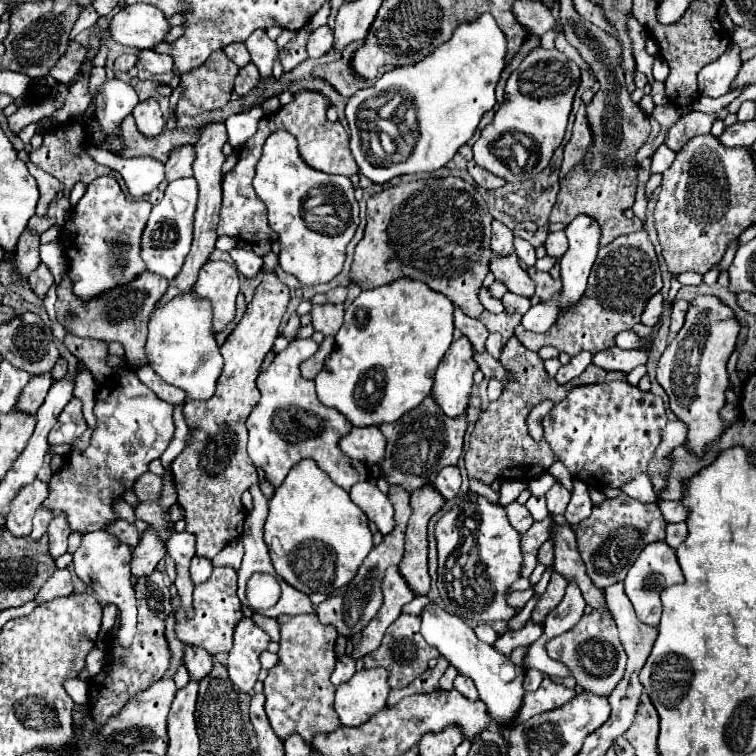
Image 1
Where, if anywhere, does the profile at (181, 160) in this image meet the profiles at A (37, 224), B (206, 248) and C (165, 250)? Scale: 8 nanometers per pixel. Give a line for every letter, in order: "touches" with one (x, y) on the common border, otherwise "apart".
A: apart
B: touches (192, 159)
C: touches (180, 178)

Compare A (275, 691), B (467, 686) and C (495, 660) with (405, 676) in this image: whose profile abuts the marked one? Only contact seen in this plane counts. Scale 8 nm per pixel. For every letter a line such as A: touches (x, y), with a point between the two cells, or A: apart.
A: apart
B: apart
C: touches (426, 640)

